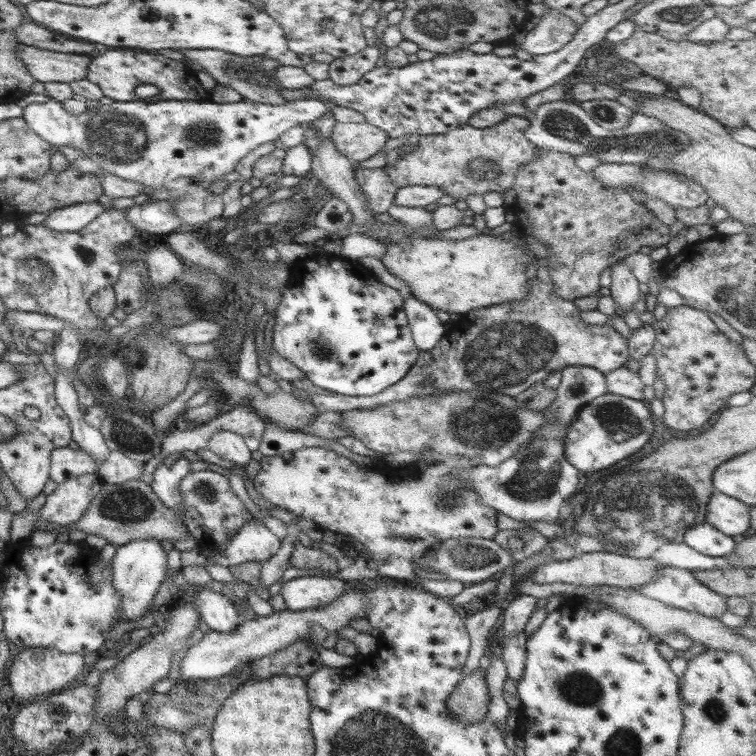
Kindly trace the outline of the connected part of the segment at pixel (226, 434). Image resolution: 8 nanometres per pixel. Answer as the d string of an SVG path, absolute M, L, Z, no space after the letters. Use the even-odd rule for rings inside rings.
M217 430L207 440L207 448L223 460L229 460L234 465L245 466L251 460L251 453L243 437L233 432Z

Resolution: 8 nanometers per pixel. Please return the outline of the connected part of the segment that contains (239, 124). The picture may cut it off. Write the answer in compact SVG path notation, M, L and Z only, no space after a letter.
M103 96L101 100L97 101L97 106L93 110L86 110L84 114L79 114L78 116L72 116L68 114L60 104L59 101L54 99L49 99L47 102L42 104L27 104L23 108L23 114L21 114L21 119L27 124L27 127L34 133L37 134L44 142L47 142L51 146L57 147L75 147L75 149L80 150L85 158L89 159L91 163L96 164L98 167L98 174L102 171L109 173L109 175L115 175L119 179L125 181L135 181L141 183L143 187L151 187L155 190L169 190L171 194L174 194L173 199L167 199L171 203L171 209L175 211L175 215L179 217L181 225L188 224L189 226L196 226L198 224L203 224L209 222L211 219L218 218L222 214L223 202L220 195L211 194L209 192L209 186L213 182L218 182L222 180L221 178L225 173L234 172L233 168L235 164L242 158L243 155L250 152L253 148L264 144L265 142L275 141L284 131L292 128L296 125L301 125L304 123L313 123L317 118L324 116L328 111L330 112L331 104L327 102L321 102L319 99L297 99L287 101L286 104L279 104L278 106L273 106L271 104L260 104L252 101L244 101L241 99L239 102L233 102L231 104L216 104L210 100L207 101L194 101L194 100L161 100L161 99L149 99L149 100L133 100L130 102L114 102L109 98Z

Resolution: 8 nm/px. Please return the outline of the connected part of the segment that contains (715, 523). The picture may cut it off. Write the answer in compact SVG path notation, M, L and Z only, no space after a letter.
M714 491L706 504L704 522L725 536L739 539L750 533L749 507L735 498Z

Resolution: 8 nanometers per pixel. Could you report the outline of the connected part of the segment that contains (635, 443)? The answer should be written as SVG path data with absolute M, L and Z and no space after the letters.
M605 393L578 410L575 420L566 428L563 455L580 474L590 473L637 452L652 432L651 414L641 401Z

